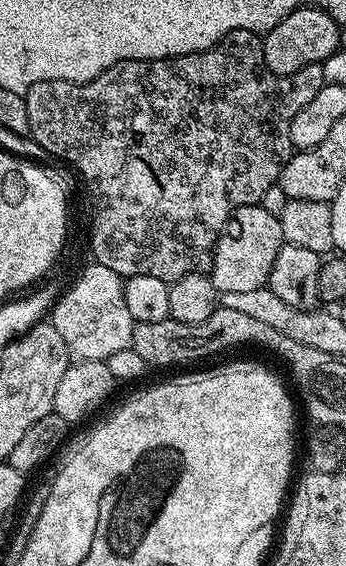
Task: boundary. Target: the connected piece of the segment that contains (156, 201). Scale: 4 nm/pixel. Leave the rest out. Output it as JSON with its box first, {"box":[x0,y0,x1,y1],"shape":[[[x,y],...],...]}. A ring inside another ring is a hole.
{"box":[30,30,324,284],"shape":[[[230,30],[219,39],[217,49],[211,50],[211,54],[199,54],[199,58],[160,60],[150,66],[139,66],[139,62],[131,62],[131,66],[119,66],[111,70],[111,74],[103,74],[95,86],[83,86],[83,90],[79,90],[79,86],[63,86],[63,82],[35,86],[35,90],[31,90],[30,126],[33,127],[33,132],[30,137],[45,153],[68,162],[87,181],[100,216],[107,218],[107,222],[95,222],[91,226],[91,254],[95,257],[92,259],[100,266],[113,268],[113,272],[124,279],[140,274],[157,276],[157,280],[165,280],[170,284],[186,274],[207,274],[213,264],[215,242],[233,211],[239,206],[260,205],[265,191],[278,183],[281,172],[293,153],[289,136],[293,116],[297,116],[297,112],[301,112],[301,108],[305,108],[305,104],[309,104],[309,100],[321,92],[324,84],[323,67],[320,64],[309,64],[301,68],[301,72],[275,74],[265,64],[263,39],[260,35],[251,30]]]}

